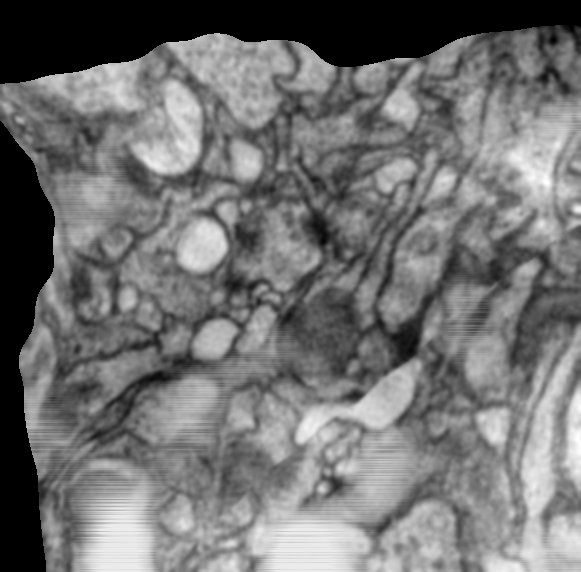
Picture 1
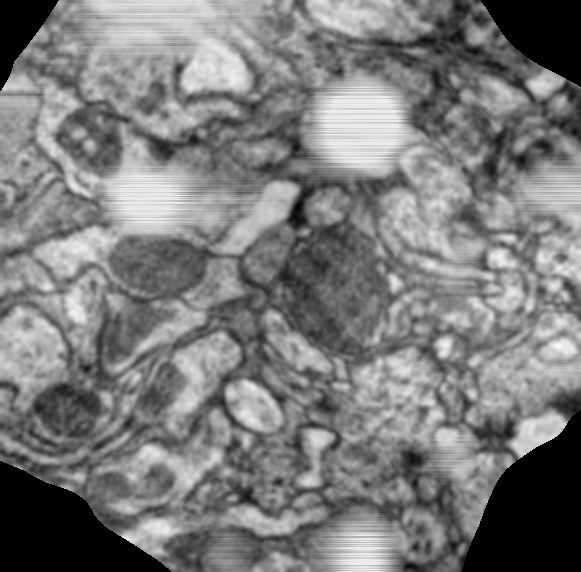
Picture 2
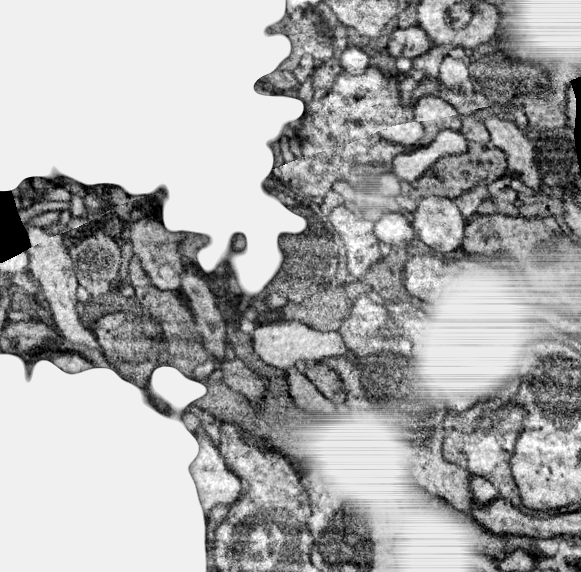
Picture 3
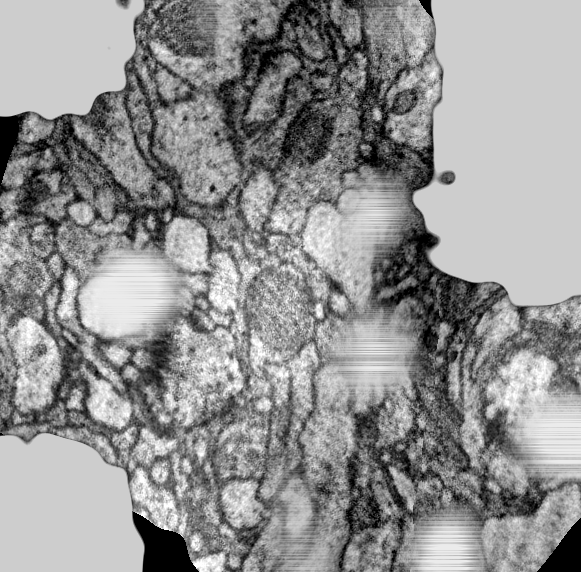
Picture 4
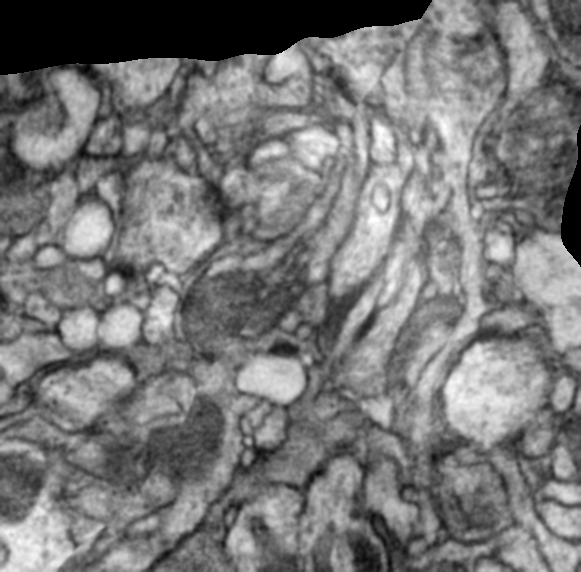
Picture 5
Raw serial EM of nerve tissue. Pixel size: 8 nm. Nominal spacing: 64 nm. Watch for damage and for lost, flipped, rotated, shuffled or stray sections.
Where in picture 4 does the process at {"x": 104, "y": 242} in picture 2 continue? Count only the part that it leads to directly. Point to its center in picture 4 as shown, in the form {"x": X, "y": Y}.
{"x": 326, "y": 135}

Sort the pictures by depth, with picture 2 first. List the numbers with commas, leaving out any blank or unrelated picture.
2, 3, 5, 1, 4

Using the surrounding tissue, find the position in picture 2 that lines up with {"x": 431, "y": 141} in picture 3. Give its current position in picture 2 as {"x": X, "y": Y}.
{"x": 330, "y": 467}

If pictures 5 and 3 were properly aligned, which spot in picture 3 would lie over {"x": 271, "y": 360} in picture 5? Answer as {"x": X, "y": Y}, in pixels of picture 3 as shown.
{"x": 285, "y": 325}

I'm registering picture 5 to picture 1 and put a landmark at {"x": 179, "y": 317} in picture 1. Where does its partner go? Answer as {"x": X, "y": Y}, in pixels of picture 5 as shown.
{"x": 76, "y": 307}

